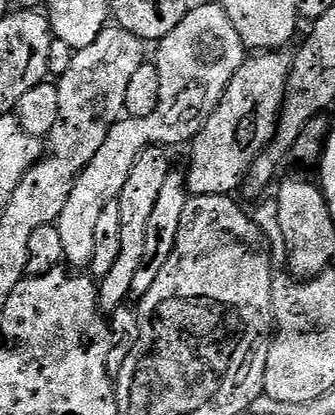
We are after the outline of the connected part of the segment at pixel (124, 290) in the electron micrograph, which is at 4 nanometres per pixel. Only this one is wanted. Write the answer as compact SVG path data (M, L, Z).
M151 147L140 151L136 163L132 163L132 171L128 171L128 183L124 183L124 191L120 191L117 203L120 207L120 255L116 255L116 264L108 275L100 278L97 286L98 307L102 311L112 311L131 296L132 279L136 279L136 267L140 267L140 259L144 259L144 243L148 235L148 219L156 208L156 198L160 195L164 179L172 172L170 157L165 148Z

